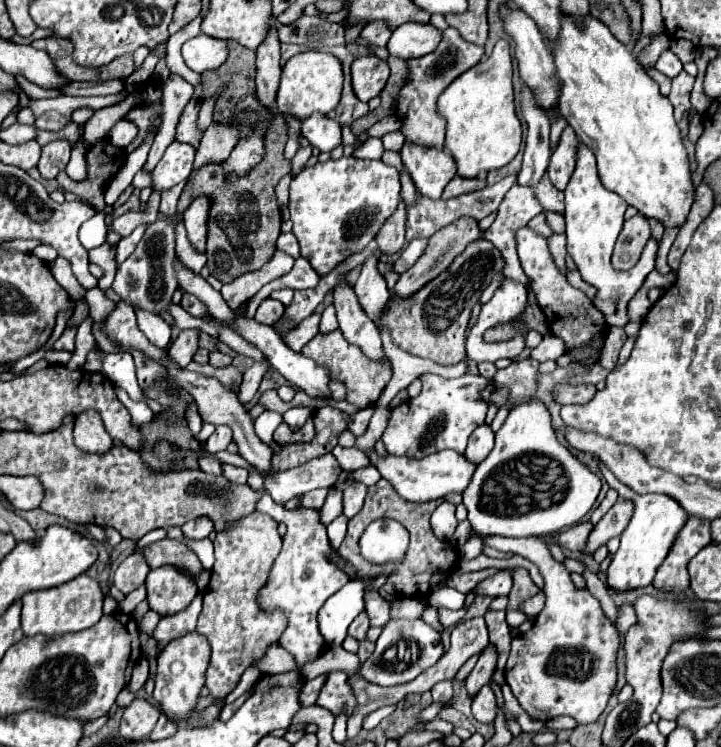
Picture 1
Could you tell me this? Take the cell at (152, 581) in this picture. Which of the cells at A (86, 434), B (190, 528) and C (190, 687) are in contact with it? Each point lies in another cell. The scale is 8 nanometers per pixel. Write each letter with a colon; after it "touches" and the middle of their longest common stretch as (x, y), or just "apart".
A: apart
B: apart
C: apart

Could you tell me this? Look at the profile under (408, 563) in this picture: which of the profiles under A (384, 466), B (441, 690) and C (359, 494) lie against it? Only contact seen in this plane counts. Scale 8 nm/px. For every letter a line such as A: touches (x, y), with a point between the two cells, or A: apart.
A: touches (406, 499)
B: apart
C: touches (362, 505)

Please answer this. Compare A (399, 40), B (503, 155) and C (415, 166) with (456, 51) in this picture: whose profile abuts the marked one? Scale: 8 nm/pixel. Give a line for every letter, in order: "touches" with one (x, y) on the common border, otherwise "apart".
A: touches (429, 52)
B: touches (444, 90)
C: touches (424, 144)

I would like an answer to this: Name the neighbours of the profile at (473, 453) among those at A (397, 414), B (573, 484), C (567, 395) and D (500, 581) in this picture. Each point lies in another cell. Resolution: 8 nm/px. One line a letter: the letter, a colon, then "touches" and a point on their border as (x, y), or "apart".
A: touches (470, 435)
B: touches (489, 452)
C: apart
D: apart

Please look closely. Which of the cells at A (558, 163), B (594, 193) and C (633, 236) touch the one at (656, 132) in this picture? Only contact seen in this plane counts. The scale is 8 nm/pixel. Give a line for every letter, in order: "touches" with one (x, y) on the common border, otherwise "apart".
A: touches (575, 133)
B: touches (599, 176)
C: touches (641, 215)

